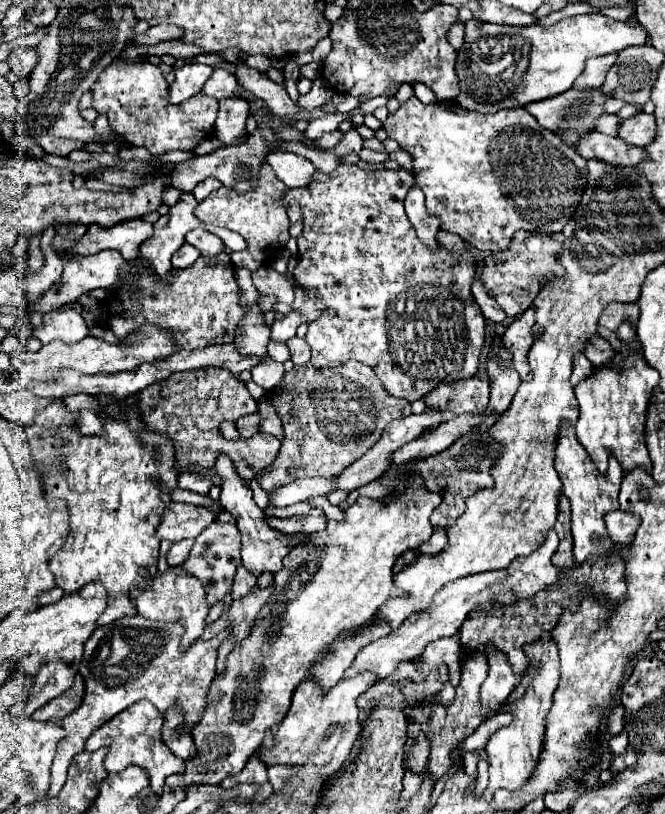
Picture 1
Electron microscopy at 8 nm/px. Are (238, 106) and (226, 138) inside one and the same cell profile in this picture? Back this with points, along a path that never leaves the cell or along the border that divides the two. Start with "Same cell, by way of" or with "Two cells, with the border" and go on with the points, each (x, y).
Same cell, by way of (231, 122)

